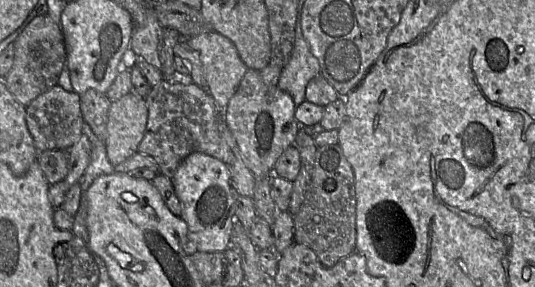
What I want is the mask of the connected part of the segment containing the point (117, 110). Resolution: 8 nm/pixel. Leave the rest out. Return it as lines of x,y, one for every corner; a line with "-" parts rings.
129,93
111,102
104,144
107,158
113,166
137,153
147,119
148,108
144,97

